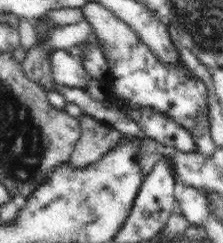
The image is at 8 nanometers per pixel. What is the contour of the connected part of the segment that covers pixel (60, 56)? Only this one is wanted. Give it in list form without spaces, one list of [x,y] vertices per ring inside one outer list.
[[[56,50],[51,57],[52,73],[56,84],[69,88],[86,89],[91,78],[83,62],[70,51]]]

